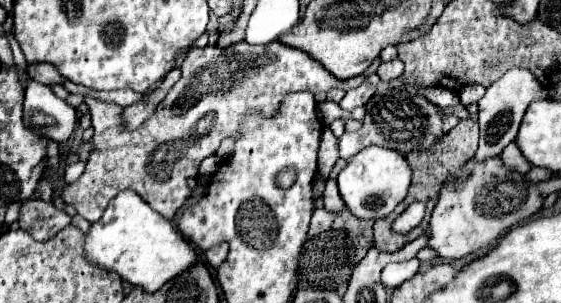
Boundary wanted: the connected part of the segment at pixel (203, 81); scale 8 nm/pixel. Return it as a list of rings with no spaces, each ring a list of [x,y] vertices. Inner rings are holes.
[[[239,41],[225,49],[217,45],[197,47],[185,57],[181,79],[167,93],[165,101],[135,131],[123,129],[121,105],[83,95],[83,101],[91,109],[95,129],[91,139],[93,151],[83,175],[75,183],[63,187],[61,199],[65,205],[73,205],[89,223],[95,223],[117,193],[131,189],[163,217],[173,219],[191,197],[187,179],[197,177],[201,161],[215,155],[223,139],[239,137],[239,123],[245,113],[263,111],[265,115],[273,115],[287,93],[327,93],[335,87],[349,91],[363,81],[365,75],[337,79],[309,53],[287,47],[279,41],[271,41],[269,45],[249,45],[247,41]]]

